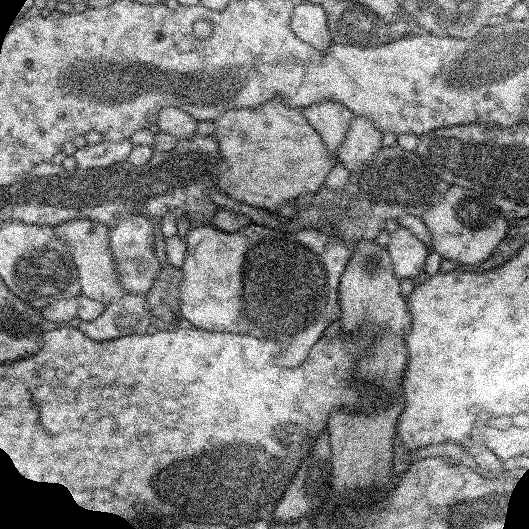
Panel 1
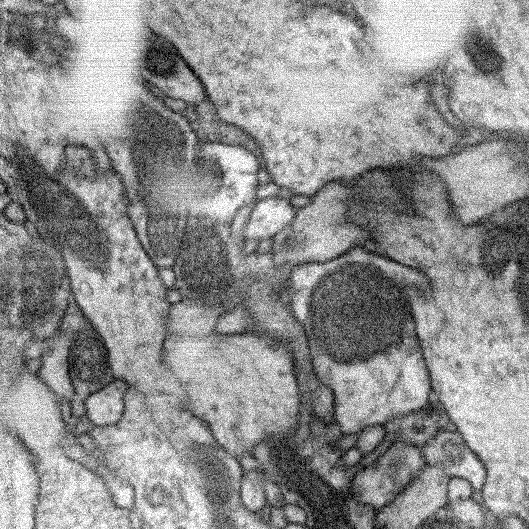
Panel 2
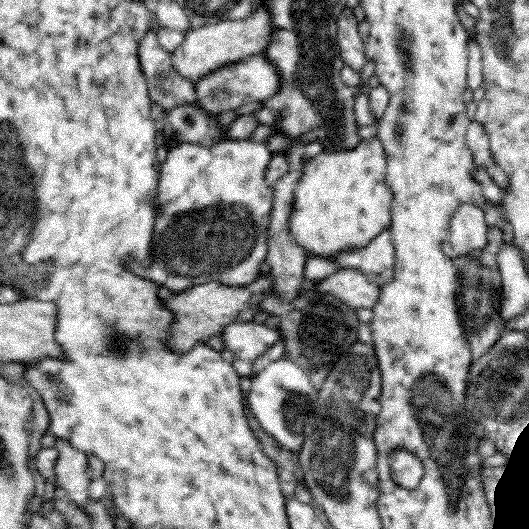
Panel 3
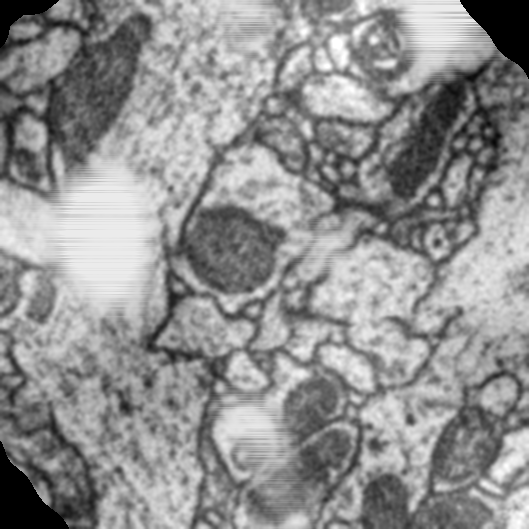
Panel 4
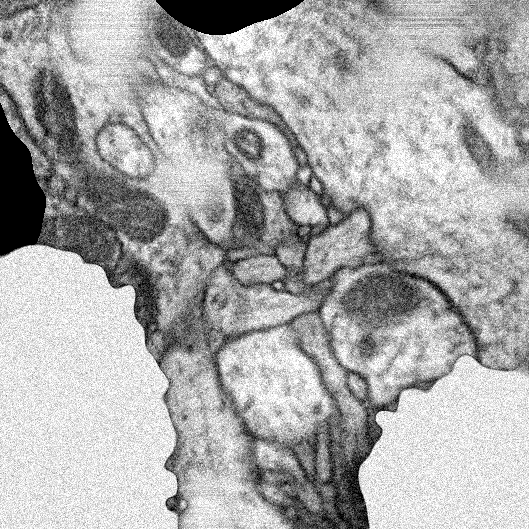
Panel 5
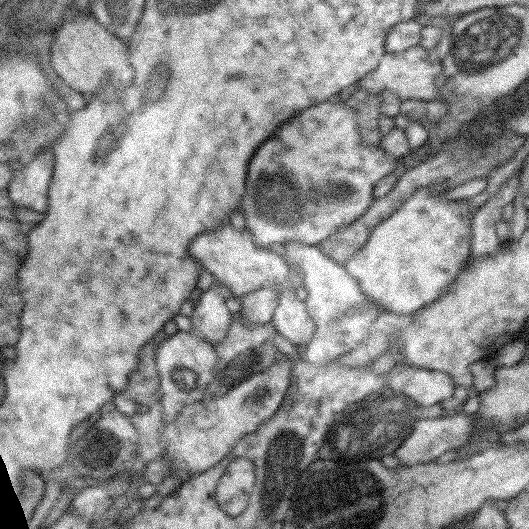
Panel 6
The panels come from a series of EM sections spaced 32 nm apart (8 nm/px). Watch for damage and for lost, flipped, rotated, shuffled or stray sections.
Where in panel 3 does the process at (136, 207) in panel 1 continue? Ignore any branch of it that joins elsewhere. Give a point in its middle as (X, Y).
(313, 102)

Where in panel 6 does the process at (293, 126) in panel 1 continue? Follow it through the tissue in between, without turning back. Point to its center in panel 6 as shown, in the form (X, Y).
(413, 256)

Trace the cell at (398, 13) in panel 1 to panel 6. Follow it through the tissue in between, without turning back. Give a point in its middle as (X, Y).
(431, 437)

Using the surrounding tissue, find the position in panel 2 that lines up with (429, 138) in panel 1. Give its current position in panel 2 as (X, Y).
(156, 257)

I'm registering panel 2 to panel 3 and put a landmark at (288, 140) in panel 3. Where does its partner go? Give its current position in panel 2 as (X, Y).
(328, 440)

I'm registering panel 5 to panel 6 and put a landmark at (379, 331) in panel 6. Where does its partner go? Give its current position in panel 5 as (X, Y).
(211, 331)

